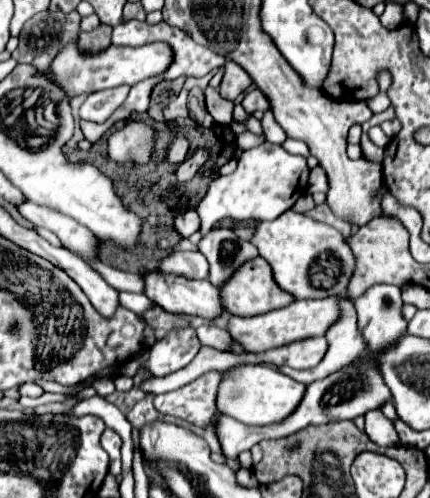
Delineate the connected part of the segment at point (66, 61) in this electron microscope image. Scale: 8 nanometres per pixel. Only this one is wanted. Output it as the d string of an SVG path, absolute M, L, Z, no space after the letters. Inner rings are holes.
M153 42L145 46L111 46L99 54L83 54L77 44L67 44L63 52L53 60L53 78L63 86L63 90L73 98L83 92L97 92L105 88L115 88L121 84L135 86L141 80L163 74L173 62L173 50L165 42Z

